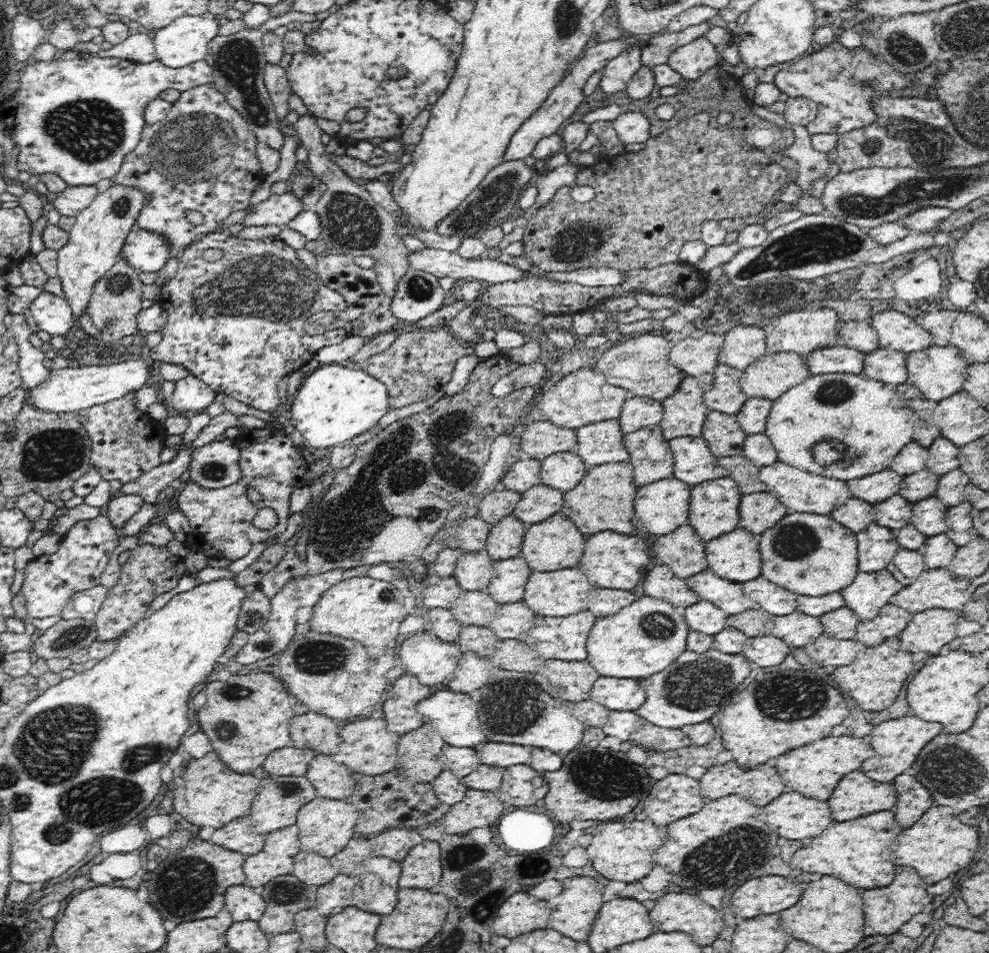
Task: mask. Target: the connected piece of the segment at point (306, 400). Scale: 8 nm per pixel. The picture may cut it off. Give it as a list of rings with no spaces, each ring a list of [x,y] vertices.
[[[348,363],[320,365],[316,370],[307,369],[284,422],[300,431],[306,446],[322,452],[330,446],[346,444],[354,436],[374,427],[388,412],[388,406],[386,385],[364,370]]]

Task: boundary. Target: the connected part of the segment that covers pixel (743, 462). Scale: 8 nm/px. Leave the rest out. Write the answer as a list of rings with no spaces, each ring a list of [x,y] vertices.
[[[744,454],[719,457],[718,464],[729,470],[730,476],[737,482],[743,495],[764,492],[766,485],[760,480],[759,467],[752,464]]]

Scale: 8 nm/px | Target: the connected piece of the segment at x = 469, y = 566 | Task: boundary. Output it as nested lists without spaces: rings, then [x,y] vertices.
[[[485,548],[464,553],[458,559],[453,574],[464,591],[486,591],[493,576],[493,560]]]

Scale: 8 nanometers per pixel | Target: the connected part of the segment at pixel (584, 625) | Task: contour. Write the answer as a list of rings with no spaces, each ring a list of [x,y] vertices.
[[[586,608],[564,617],[537,615],[532,621],[531,628],[523,634],[522,639],[537,652],[542,660],[586,661],[586,643],[592,627],[596,624],[596,618],[597,616]]]

